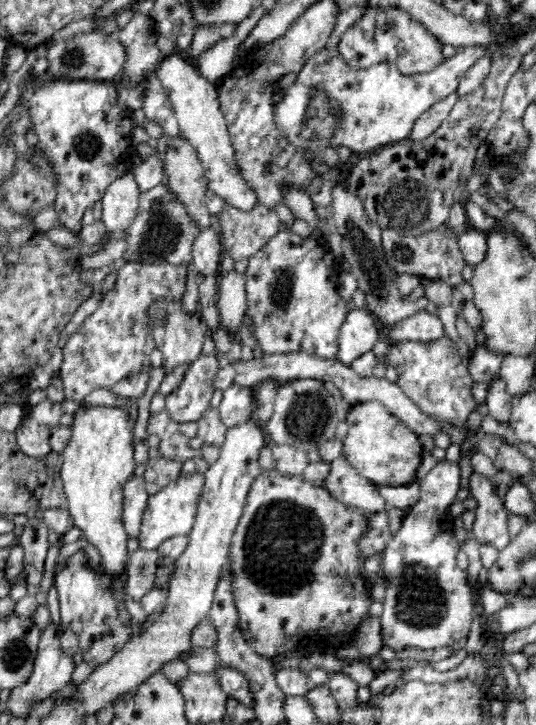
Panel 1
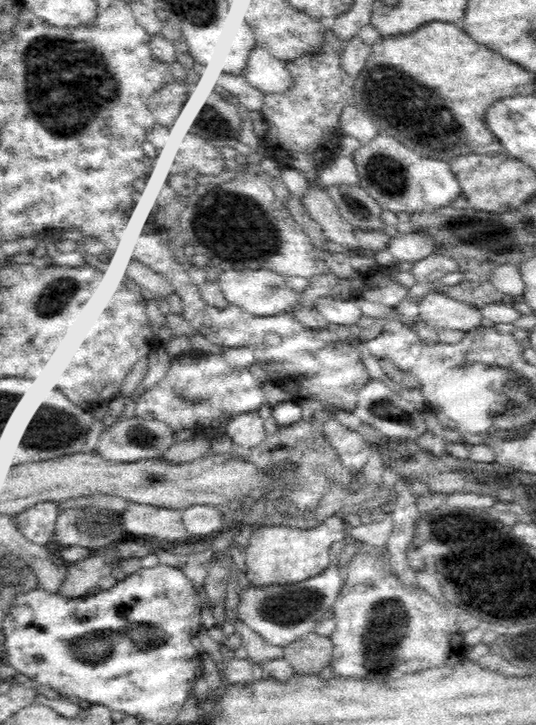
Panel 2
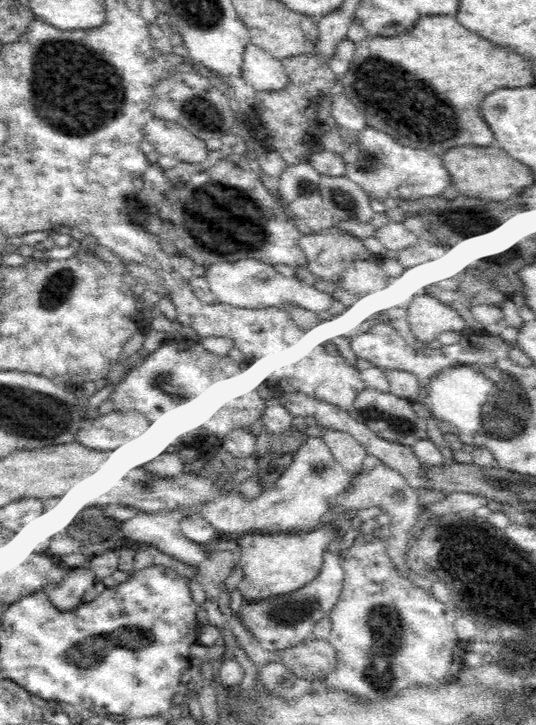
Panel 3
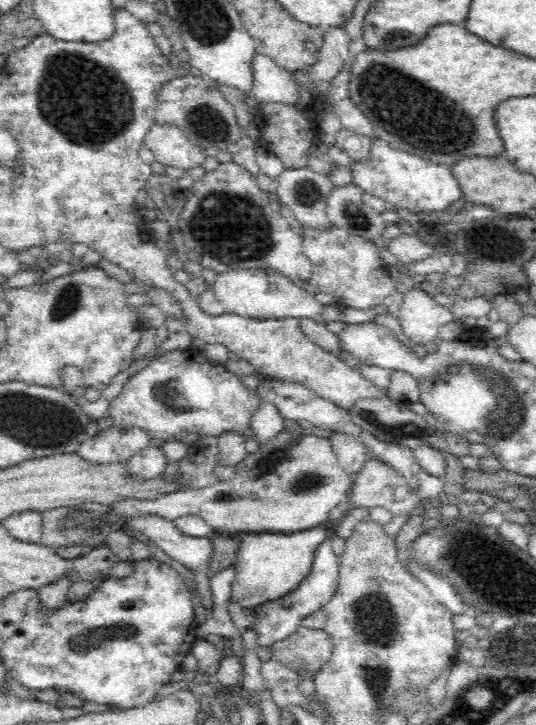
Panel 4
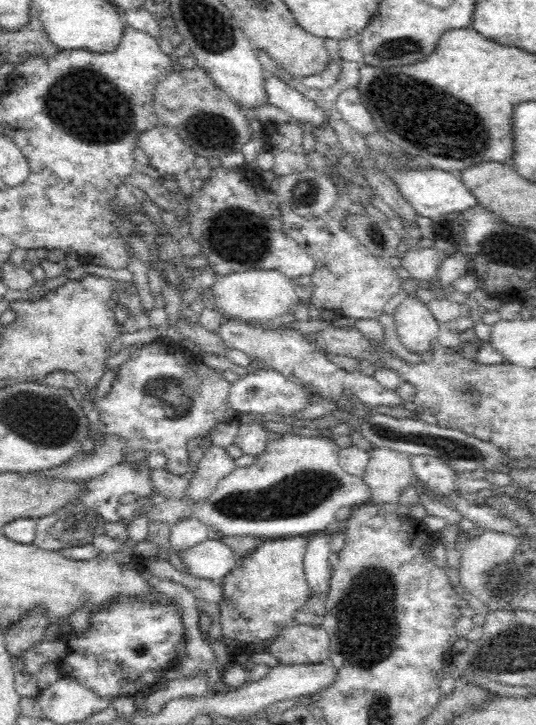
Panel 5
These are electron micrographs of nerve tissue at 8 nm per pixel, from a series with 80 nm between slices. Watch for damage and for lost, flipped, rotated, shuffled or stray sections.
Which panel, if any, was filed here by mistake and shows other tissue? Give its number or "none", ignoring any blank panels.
1

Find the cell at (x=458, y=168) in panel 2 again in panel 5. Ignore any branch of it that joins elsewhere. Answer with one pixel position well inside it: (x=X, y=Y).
(x=499, y=187)

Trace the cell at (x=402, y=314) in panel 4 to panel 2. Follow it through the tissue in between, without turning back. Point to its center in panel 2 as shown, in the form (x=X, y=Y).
(x=438, y=311)

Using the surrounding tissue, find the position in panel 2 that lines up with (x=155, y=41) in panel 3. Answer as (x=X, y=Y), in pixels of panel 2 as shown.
(x=153, y=45)

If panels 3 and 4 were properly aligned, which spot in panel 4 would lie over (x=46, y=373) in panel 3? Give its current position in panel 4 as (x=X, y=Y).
(x=52, y=383)

